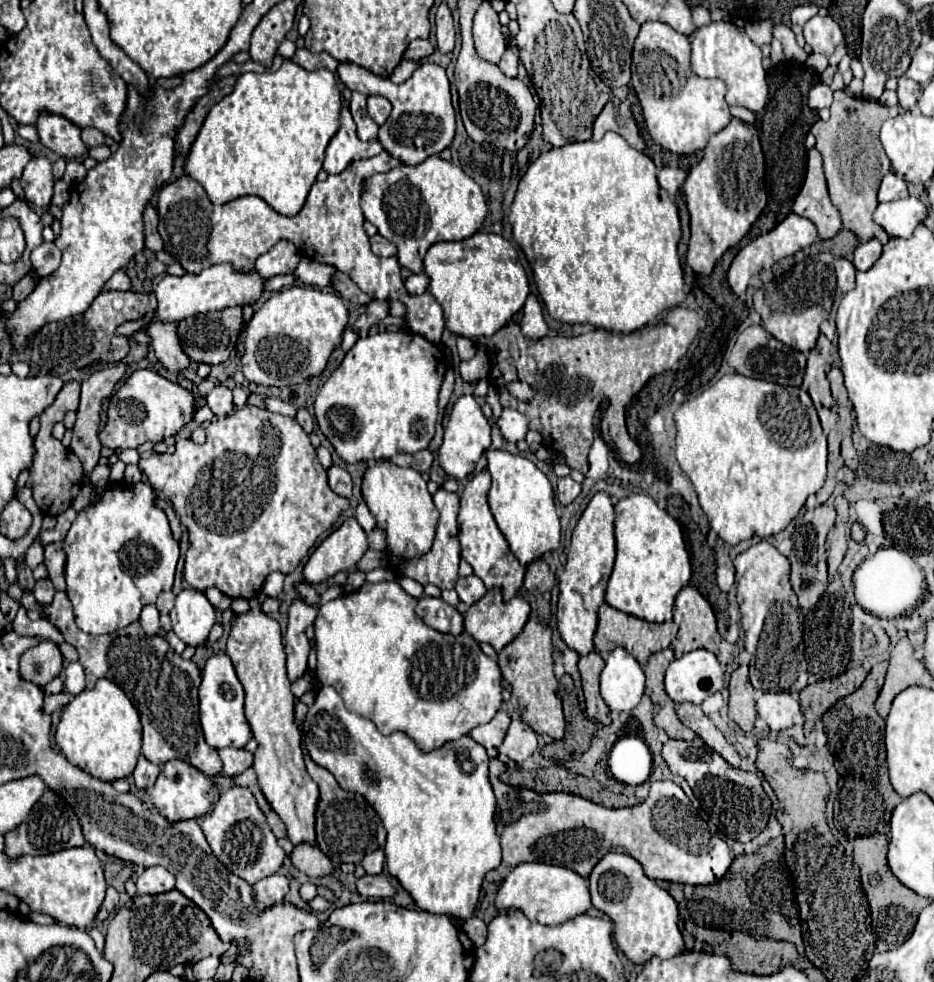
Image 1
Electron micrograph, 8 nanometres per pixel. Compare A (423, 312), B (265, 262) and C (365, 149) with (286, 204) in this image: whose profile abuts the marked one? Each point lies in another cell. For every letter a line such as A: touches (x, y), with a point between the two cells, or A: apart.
A: touches (249, 195)
B: apart
C: touches (332, 136)

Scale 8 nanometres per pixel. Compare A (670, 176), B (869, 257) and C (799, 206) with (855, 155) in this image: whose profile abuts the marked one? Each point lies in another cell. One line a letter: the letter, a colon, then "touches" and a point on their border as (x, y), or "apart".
A: apart
B: touches (871, 239)
C: touches (827, 187)

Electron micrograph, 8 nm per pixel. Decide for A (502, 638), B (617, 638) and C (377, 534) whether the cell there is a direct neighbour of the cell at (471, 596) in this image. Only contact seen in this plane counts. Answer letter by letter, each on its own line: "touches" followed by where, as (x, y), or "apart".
A: touches (479, 599)
B: apart
C: apart

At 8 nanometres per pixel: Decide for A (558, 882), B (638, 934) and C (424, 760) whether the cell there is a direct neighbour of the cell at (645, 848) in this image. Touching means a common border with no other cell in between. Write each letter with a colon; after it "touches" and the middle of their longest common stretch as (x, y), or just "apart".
A: touches (547, 864)
B: touches (625, 854)
C: touches (496, 833)

